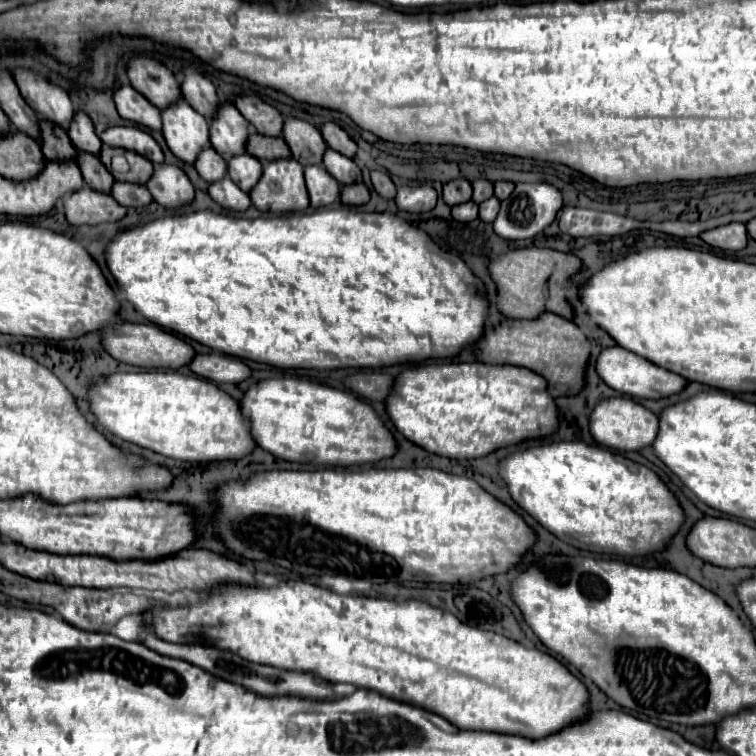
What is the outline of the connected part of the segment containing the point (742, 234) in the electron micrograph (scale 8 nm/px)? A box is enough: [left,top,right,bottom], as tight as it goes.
[700,223,748,251]

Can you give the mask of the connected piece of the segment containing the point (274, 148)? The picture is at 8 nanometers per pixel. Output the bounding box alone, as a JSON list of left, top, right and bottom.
[246,135,292,161]

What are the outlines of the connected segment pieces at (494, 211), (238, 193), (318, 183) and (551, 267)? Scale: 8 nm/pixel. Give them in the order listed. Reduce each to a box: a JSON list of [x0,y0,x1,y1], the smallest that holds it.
[[480,197,500,223],[208,177,252,211],[304,165,340,209],[490,247,582,319]]

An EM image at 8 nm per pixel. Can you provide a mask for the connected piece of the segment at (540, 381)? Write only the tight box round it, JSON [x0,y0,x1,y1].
[386,363,558,459]

